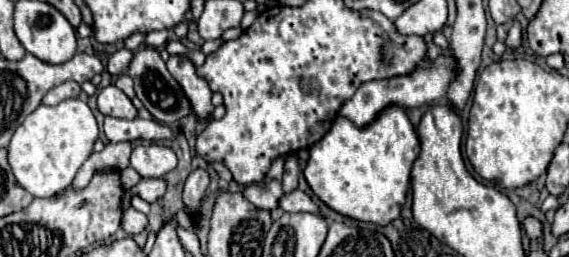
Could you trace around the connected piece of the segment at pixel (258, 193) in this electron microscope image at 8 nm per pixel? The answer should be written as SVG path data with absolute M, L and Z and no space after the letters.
M270 179L268 183L252 183L252 185L246 185L242 189L242 195L252 203L256 205L258 209L276 209L278 207L278 197L284 195L282 191L282 185L280 181L276 179Z

